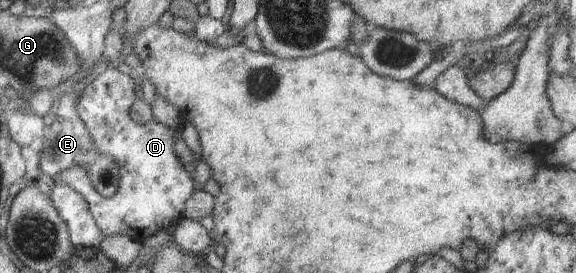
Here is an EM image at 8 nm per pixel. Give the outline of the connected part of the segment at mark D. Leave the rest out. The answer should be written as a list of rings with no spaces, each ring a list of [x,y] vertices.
[[[109,65],[93,82],[88,83],[78,99],[78,113],[92,139],[92,145],[120,165],[122,185],[118,194],[108,199],[102,197],[94,188],[90,171],[84,165],[68,167],[58,182],[84,195],[103,236],[124,233],[141,243],[146,237],[174,222],[177,226],[186,218],[186,201],[196,190],[190,168],[183,165],[178,157],[177,143],[181,138],[178,129],[170,129],[155,120],[142,125],[132,119],[138,82],[136,75],[127,75]]]

